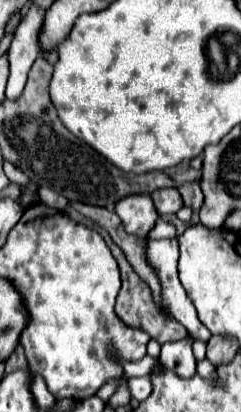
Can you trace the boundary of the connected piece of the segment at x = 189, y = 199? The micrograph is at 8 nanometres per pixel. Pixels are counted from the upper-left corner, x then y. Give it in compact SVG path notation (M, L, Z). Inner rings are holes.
M198 182L182 184L178 190L180 190L182 198L184 198L184 206L188 206L192 212L198 212L198 210L202 208L202 204L204 204L204 194L202 194Z

